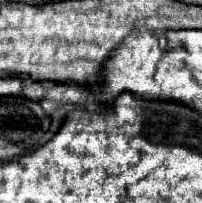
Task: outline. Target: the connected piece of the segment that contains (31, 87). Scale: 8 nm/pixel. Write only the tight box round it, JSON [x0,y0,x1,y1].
[21,82,45,101]

